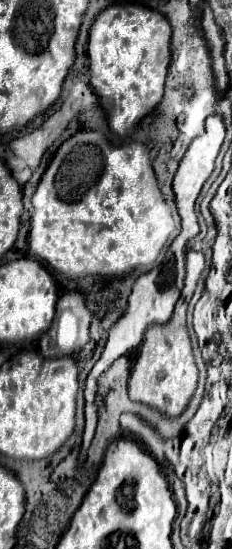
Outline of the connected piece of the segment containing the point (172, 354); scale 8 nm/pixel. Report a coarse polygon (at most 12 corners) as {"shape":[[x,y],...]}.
{"shape":[[186,253],[186,285],[168,323],[152,325],[132,363],[130,399],[166,417],[198,383],[186,309],[204,255]]}

